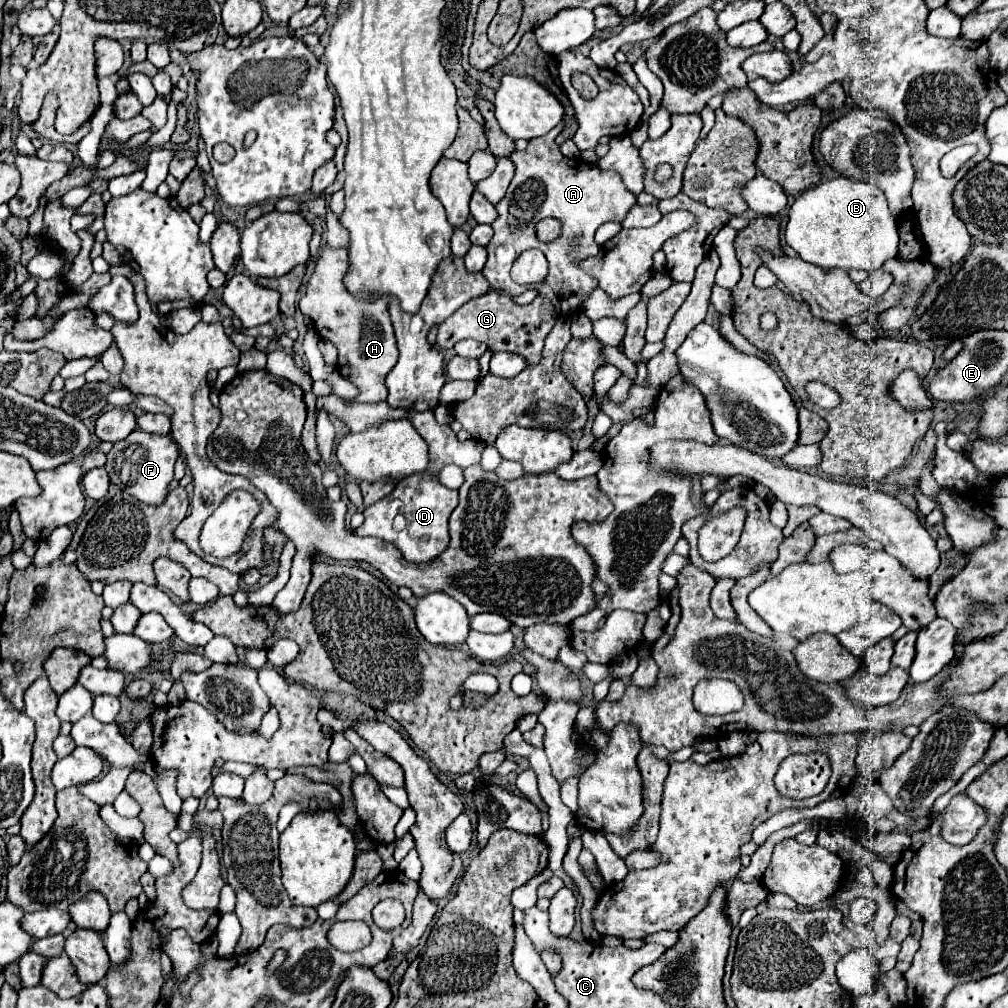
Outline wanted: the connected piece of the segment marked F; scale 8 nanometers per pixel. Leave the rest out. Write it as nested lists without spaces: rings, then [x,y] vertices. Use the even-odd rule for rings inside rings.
[[[136,428],[128,438],[112,444],[112,450],[106,454],[106,470],[114,486],[122,492],[132,494],[144,504],[160,504],[168,494],[168,484],[174,478],[174,464],[180,456],[178,444],[170,436],[148,434]]]

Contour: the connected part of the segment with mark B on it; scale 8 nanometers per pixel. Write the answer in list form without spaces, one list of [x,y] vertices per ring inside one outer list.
[[[838,176],[834,180],[816,184],[804,190],[788,210],[788,226],[786,226],[786,244],[798,252],[798,256],[806,262],[814,262],[822,270],[842,268],[842,270],[866,270],[872,272],[880,268],[886,260],[896,258],[898,254],[898,226],[888,210],[888,202],[884,192],[868,182],[852,182],[850,178]]]

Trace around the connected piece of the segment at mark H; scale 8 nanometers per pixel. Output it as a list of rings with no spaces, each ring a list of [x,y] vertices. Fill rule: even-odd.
[[[324,244],[320,256],[316,258],[316,268],[306,284],[306,294],[300,298],[298,306],[304,316],[312,318],[318,336],[330,340],[338,348],[338,372],[360,388],[356,400],[384,402],[388,396],[384,380],[398,358],[388,306],[382,298],[372,298],[364,302],[348,292],[348,288],[344,286],[344,276],[348,268],[348,250]]]

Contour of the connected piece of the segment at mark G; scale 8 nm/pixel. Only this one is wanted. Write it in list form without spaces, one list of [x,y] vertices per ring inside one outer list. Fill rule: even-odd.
[[[490,290],[482,294],[480,298],[466,302],[460,310],[456,310],[438,326],[436,346],[442,350],[448,350],[448,348],[454,348],[454,344],[464,338],[474,338],[474,340],[484,342],[494,352],[504,350],[504,352],[524,354],[528,364],[536,364],[540,360],[544,338],[548,336],[548,330],[552,330],[556,320],[558,320],[558,314],[552,302],[548,302],[548,298],[536,296],[528,306],[518,306],[512,302],[508,294]]]

